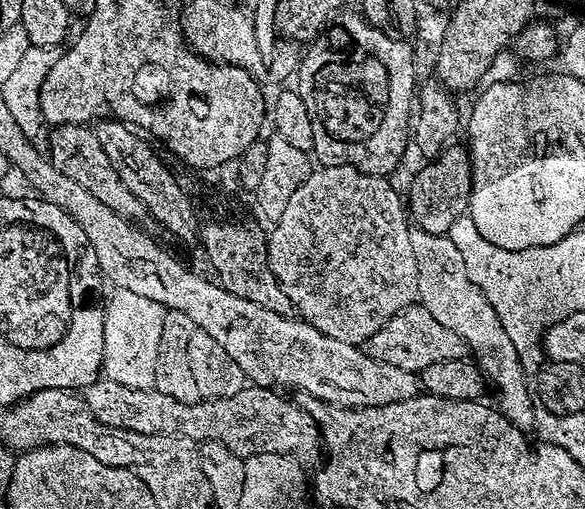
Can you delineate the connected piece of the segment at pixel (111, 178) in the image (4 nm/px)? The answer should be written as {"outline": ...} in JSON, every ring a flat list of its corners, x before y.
{"outline":[[65,123,55,126,51,131,54,132,50,135,48,158,56,169,76,181,76,185,88,189,92,197,97,197,102,204,108,205,108,209,112,209,112,213,116,213,120,218,129,219,135,225,147,222,148,212,145,205,131,193,128,185,124,185,120,173,116,173,112,161,108,161,108,153,100,149,98,138,89,126]]}

